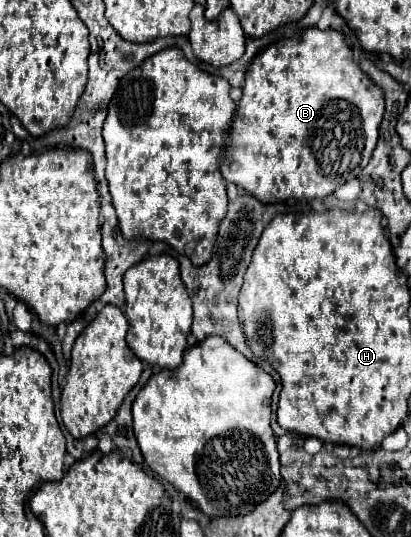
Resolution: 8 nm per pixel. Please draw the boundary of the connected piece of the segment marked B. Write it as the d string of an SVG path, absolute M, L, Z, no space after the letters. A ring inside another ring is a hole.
M307 27L307 29L303 29L301 35L282 39L280 42L270 44L261 50L261 53L253 59L253 65L249 65L249 69L245 73L243 97L237 103L235 117L233 117L229 131L227 131L227 137L225 137L221 175L229 183L235 183L237 187L245 189L247 193L251 193L253 197L257 197L263 203L277 203L277 201L285 201L289 197L307 199L307 201L309 199L323 199L323 197L331 195L339 185L355 179L361 173L361 169L365 169L365 165L369 163L371 153L377 145L379 123L383 119L383 109L385 109L385 93L381 93L381 89L377 89L377 85L373 85L373 81L369 81L369 77L353 63L351 55L353 53L347 47L347 43L339 31L333 31L333 29L321 31L317 27Z

